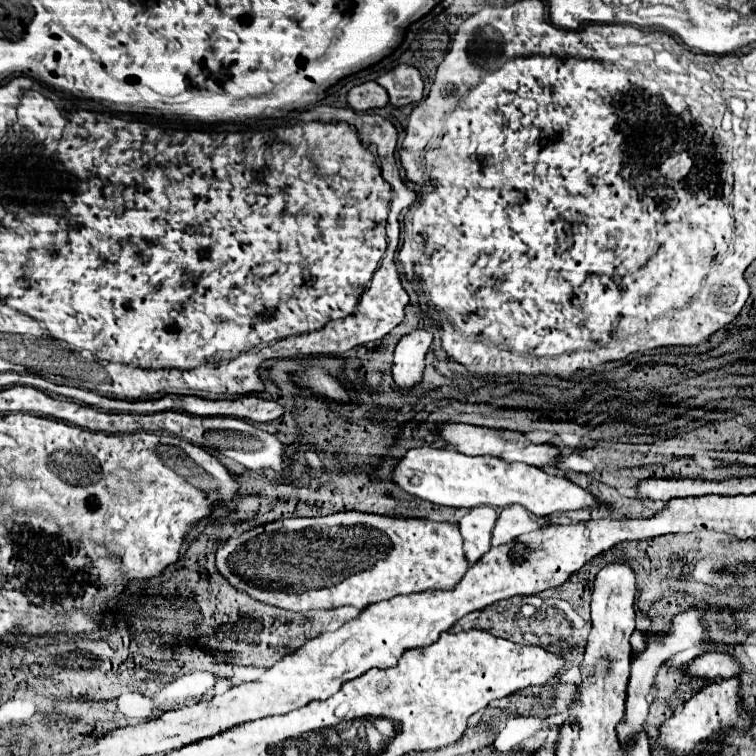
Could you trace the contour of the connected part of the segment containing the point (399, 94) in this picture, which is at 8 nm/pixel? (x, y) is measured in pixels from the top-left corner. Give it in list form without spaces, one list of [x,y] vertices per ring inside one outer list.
[[[397,65],[391,71],[377,77],[377,83],[387,89],[389,101],[397,107],[417,103],[423,97],[423,79],[417,67],[413,65]]]

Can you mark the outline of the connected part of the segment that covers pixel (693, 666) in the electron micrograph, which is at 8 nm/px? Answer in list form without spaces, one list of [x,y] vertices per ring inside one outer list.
[[[707,651],[695,657],[687,667],[685,675],[693,679],[731,679],[741,673],[741,663],[735,655],[727,651]]]

